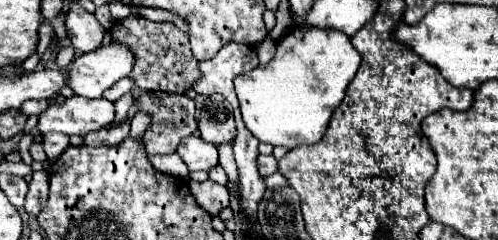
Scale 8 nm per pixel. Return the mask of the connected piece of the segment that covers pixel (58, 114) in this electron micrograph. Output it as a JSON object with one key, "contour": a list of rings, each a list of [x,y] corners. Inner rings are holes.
{"contour":[[[73,95],[63,103],[49,105],[37,121],[39,133],[59,131],[65,135],[85,137],[107,123],[115,121],[115,105],[107,99],[87,99]]]}

